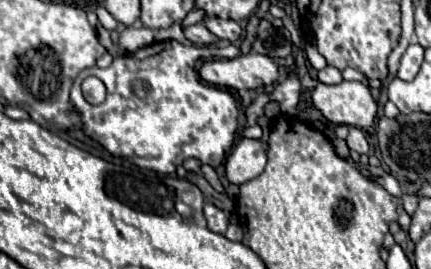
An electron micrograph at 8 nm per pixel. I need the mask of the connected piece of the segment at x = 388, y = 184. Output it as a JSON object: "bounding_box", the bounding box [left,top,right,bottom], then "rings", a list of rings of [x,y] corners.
{"bounding_box":[377,174,403,200],"rings":[[[387,174],[385,178],[377,178],[377,182],[391,194],[391,196],[395,196],[397,200],[401,200],[401,196],[403,196],[403,192],[401,192],[401,188],[399,188],[399,184],[397,184],[397,180],[391,176],[391,174]]]}

